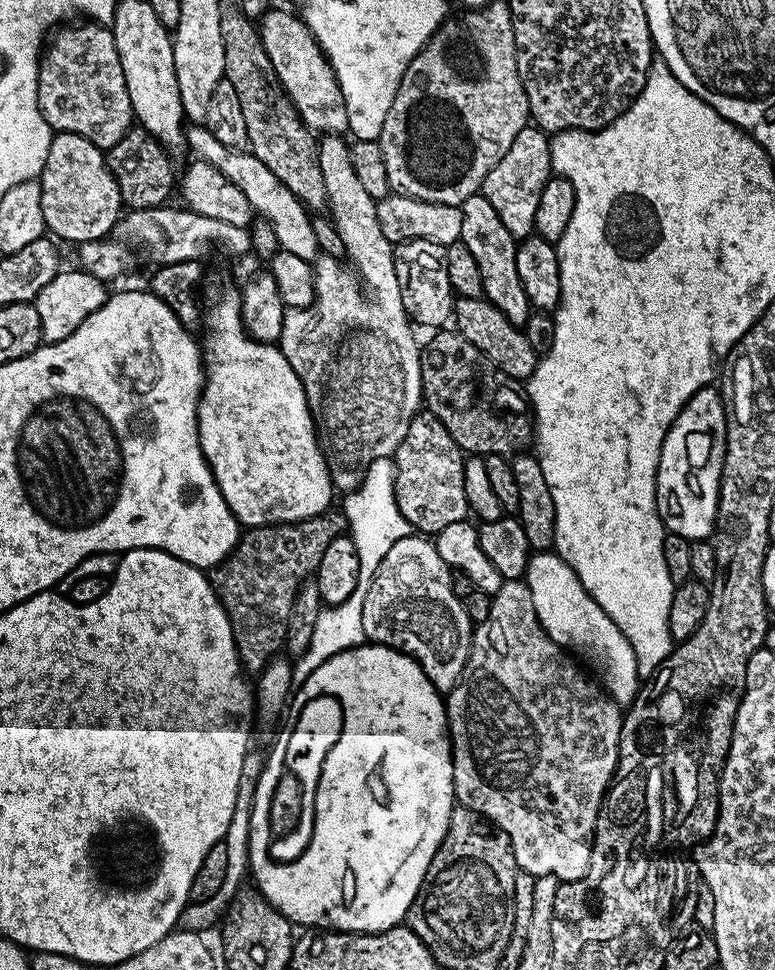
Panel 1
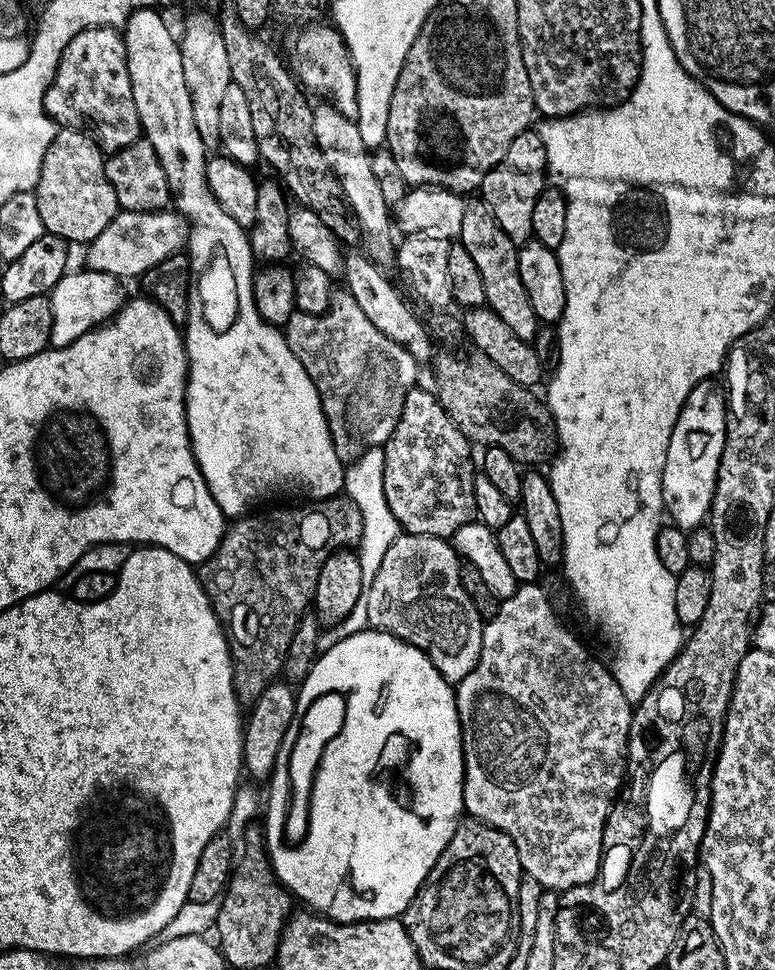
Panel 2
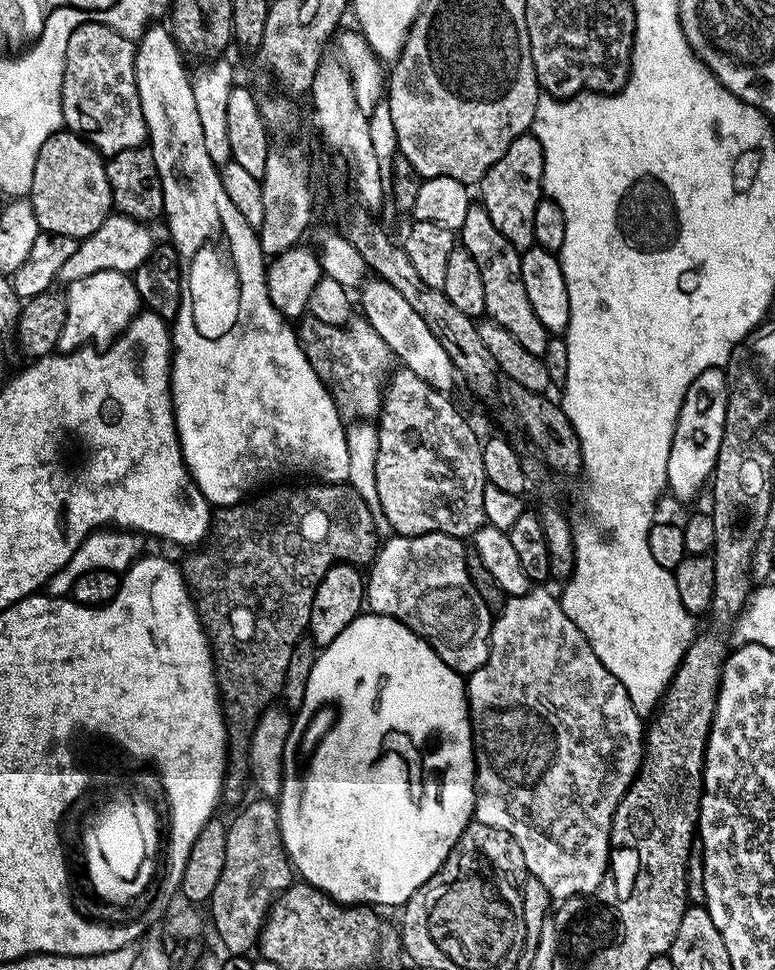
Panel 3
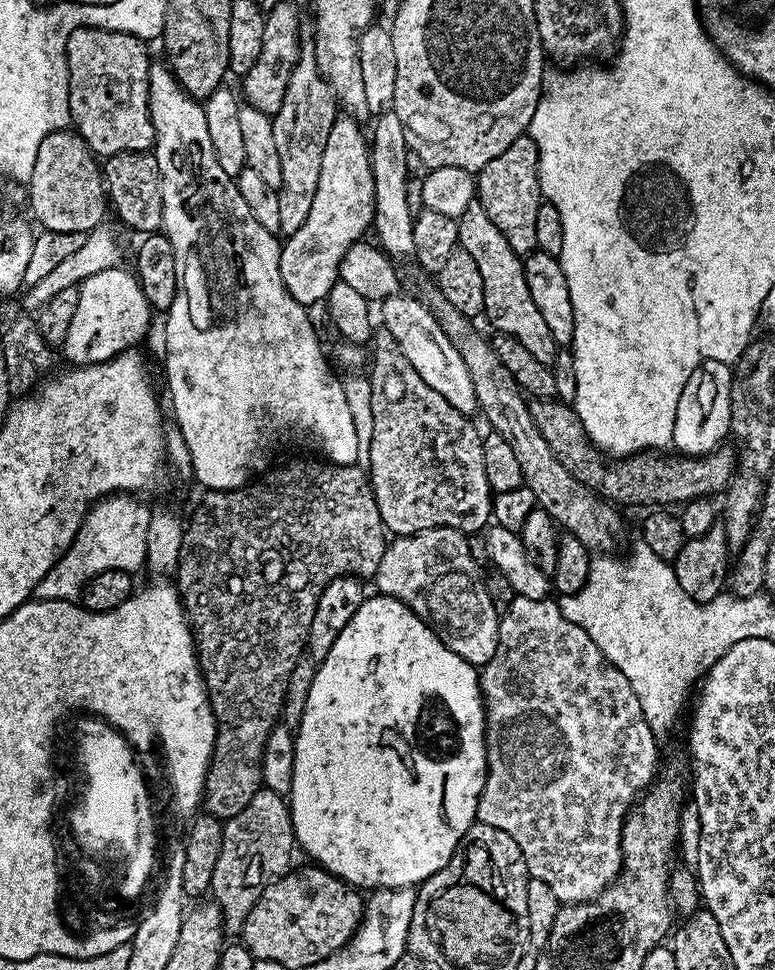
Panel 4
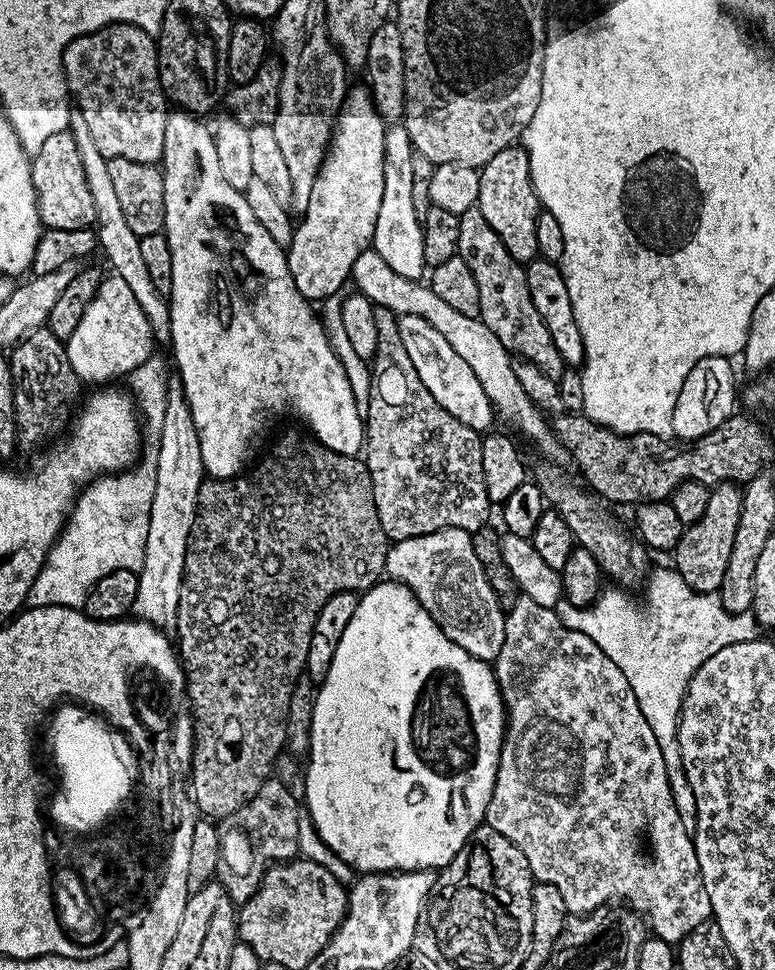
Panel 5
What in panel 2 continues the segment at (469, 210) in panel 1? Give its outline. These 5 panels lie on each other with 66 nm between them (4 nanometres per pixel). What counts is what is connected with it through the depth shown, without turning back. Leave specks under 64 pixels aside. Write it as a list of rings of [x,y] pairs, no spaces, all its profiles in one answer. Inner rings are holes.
[[[472,198],[464,205],[462,214],[462,230],[458,242],[466,246],[470,258],[478,262],[478,271],[482,274],[482,283],[486,290],[484,303],[518,338],[532,342],[535,341],[536,332],[542,327],[542,322],[534,314],[534,306],[530,306],[530,298],[526,298],[526,286],[522,286],[522,277],[518,275],[517,244],[510,238],[506,238],[506,230],[498,226],[494,214],[483,200]]]

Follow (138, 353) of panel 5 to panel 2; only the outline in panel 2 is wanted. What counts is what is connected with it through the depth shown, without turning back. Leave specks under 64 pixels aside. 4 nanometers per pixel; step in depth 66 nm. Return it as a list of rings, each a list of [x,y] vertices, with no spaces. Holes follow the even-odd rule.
[[[69,270],[65,272],[64,277],[52,287],[50,299],[52,302],[51,347],[53,348],[70,346],[70,342],[82,338],[82,334],[86,334],[92,328],[99,328],[120,310],[121,281],[105,272],[83,271]]]

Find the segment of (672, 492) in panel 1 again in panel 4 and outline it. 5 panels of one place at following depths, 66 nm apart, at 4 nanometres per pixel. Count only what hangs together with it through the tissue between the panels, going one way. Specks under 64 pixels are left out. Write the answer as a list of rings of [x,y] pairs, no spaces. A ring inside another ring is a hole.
[[[707,360],[690,374],[690,382],[678,398],[678,414],[674,418],[672,444],[677,453],[686,456],[705,456],[725,443],[724,435],[729,435],[732,427],[730,418],[730,398],[732,397],[733,369],[717,360]]]

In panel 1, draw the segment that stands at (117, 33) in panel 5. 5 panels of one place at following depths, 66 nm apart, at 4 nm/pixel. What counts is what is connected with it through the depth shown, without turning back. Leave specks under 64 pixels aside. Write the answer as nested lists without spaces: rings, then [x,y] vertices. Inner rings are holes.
[[[95,22],[80,23],[84,24],[77,28],[61,27],[55,33],[56,41],[47,45],[40,61],[38,106],[53,133],[78,134],[94,142],[94,146],[107,150],[133,127],[130,90],[126,90],[126,74],[118,58],[111,27]]]

